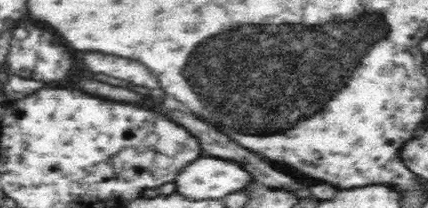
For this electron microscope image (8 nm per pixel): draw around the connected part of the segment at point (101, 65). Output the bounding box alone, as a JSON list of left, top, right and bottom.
[83,52,159,90]

